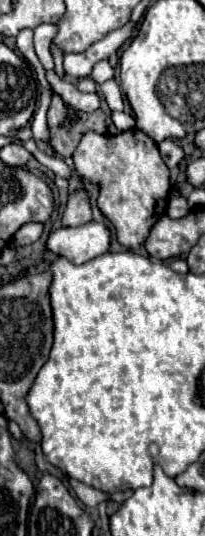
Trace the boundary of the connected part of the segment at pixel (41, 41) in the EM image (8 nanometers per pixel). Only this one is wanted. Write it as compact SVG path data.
M41 24L35 28L35 54L45 70L53 70L53 56L49 52L49 46L55 34L57 34L55 24Z

